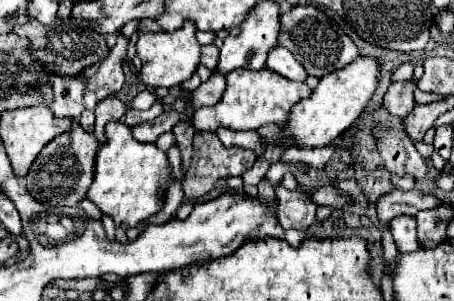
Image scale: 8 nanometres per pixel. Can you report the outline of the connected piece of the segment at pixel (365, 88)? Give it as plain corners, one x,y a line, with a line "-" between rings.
356,57
350,65
328,73
320,79
318,87
312,91
310,99
296,103
290,113
290,121
284,125
286,139
294,141
298,149
324,147
342,135
364,111
370,97
374,95
380,81
380,61
374,57

